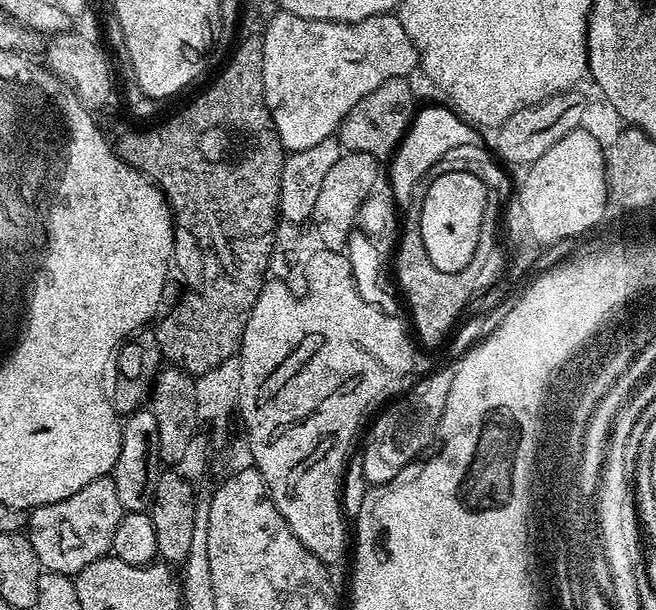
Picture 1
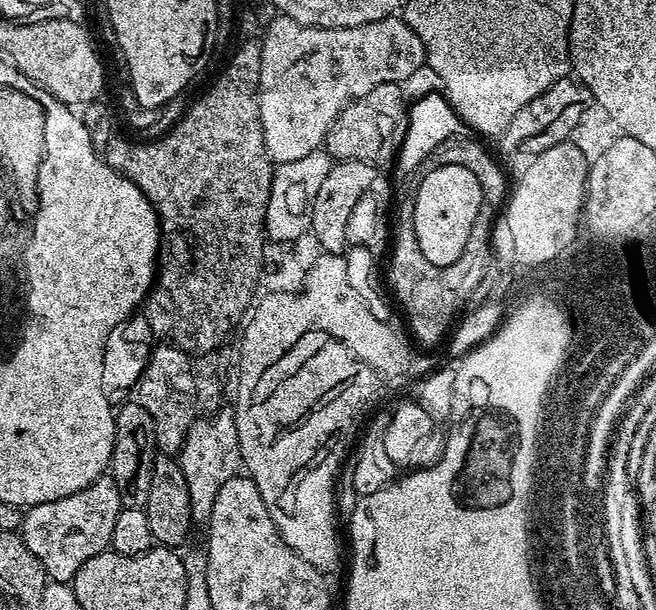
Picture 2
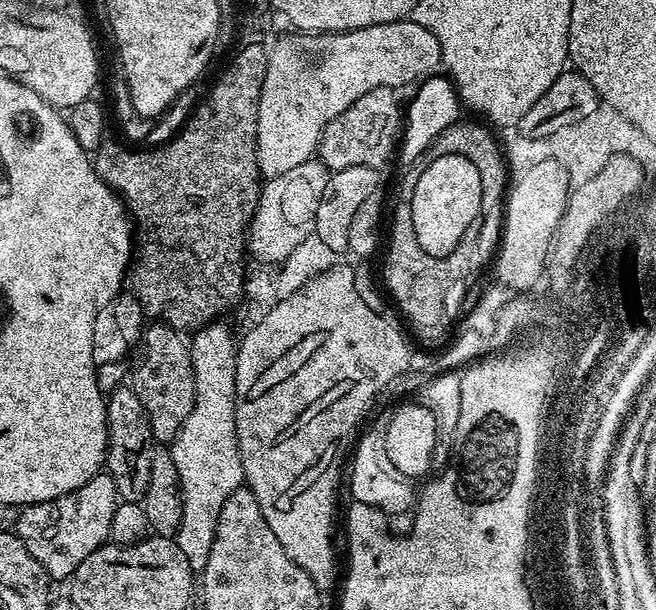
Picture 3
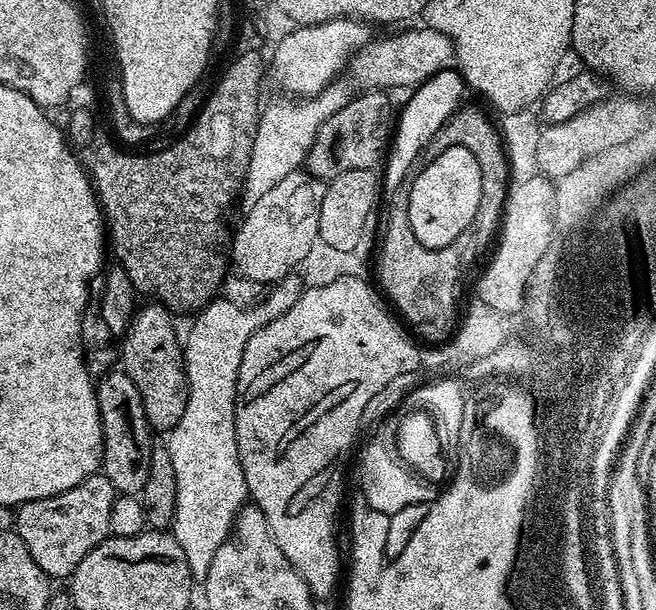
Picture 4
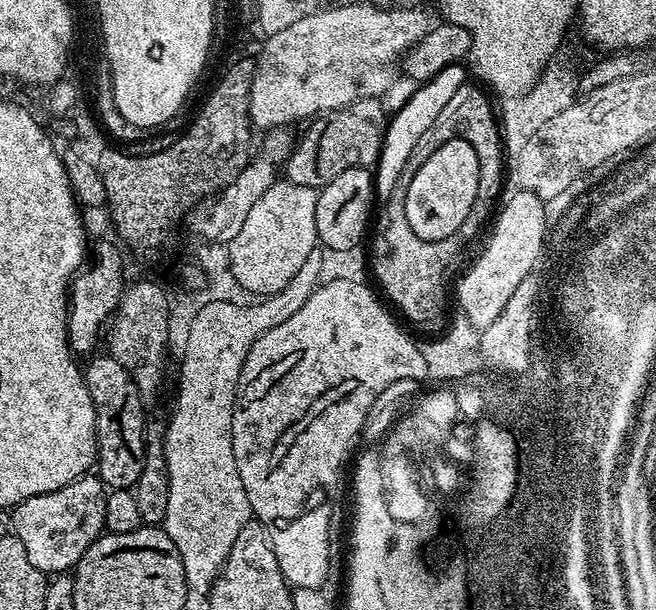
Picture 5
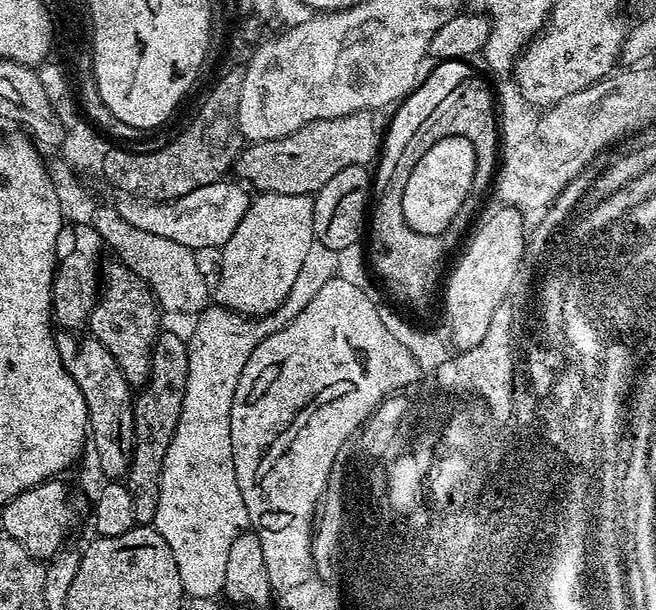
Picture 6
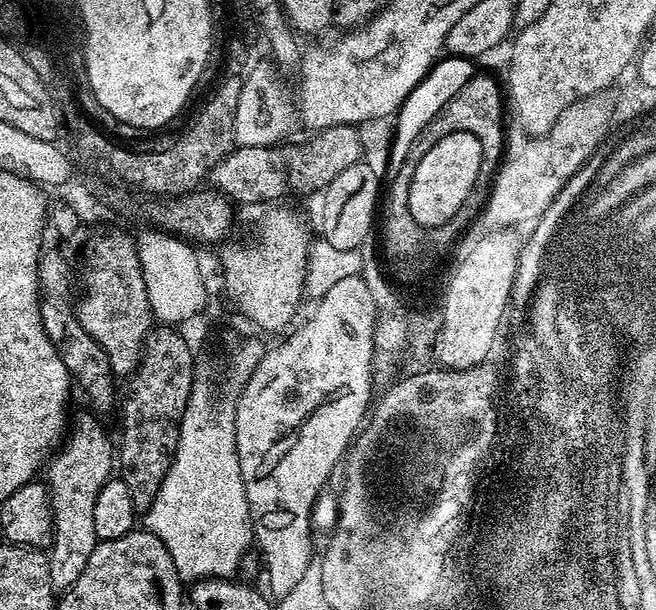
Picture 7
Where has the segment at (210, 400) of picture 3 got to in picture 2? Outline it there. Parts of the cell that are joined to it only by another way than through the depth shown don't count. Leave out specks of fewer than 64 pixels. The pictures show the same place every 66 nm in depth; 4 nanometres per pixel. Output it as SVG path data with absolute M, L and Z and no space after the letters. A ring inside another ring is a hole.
M231 411L216 412L209 420L197 419L184 440L178 459L182 474L186 474L186 486L190 486L193 521L200 526L207 525L218 490L222 490L222 486L226 486L226 482L230 482L242 468L235 415Z

